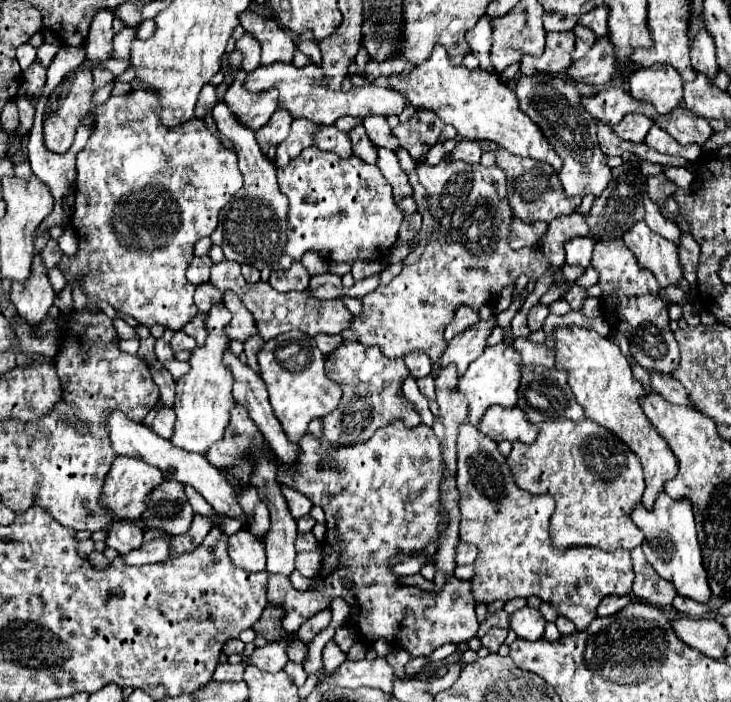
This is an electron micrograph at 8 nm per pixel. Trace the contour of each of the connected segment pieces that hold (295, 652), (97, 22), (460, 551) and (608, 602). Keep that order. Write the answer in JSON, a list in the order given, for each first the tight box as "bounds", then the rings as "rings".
[{"bounds":[287,642,307,664],"rings":[[[291,642],[291,646],[287,648],[287,654],[293,662],[303,664],[307,660],[307,644],[305,642]]]},{"bounds":[85,10,113,62],"rings":[[[97,10],[93,16],[89,36],[85,42],[85,54],[87,60],[101,62],[105,58],[111,58],[111,42],[113,42],[113,12],[111,10]]]},{"bounds":[455,542,477,566],"rings":[[[459,542],[457,550],[455,550],[455,562],[461,566],[461,564],[473,564],[473,560],[477,558],[477,548],[471,546],[471,544],[465,544],[465,542]]]},{"bounds":[597,596,633,618],"rings":[[[607,596],[601,600],[601,604],[597,606],[597,616],[605,618],[609,614],[615,614],[617,610],[623,610],[625,606],[629,606],[633,602],[631,596]]]}]

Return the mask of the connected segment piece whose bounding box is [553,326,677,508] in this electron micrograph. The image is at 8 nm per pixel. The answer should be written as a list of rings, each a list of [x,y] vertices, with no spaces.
[[[557,326],[553,330],[553,340],[555,368],[569,372],[569,386],[577,402],[583,406],[585,416],[609,428],[639,456],[645,474],[645,492],[641,502],[651,508],[657,494],[663,490],[665,480],[677,474],[677,458],[669,450],[667,442],[653,430],[651,422],[637,404],[637,398],[645,394],[641,382],[633,378],[629,362],[621,354],[619,346],[611,338],[599,336],[595,330],[581,326]]]

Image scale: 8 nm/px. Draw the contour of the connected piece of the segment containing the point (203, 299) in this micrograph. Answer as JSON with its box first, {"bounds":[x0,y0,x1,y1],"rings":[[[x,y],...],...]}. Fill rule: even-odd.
{"bounds":[195,282,223,312],"rings":[[[209,282],[197,286],[197,290],[195,290],[195,304],[197,304],[197,308],[199,308],[201,312],[209,312],[211,306],[213,306],[213,302],[221,302],[221,300],[223,300],[221,290],[217,290],[217,288],[215,288],[213,284],[209,284]]]}

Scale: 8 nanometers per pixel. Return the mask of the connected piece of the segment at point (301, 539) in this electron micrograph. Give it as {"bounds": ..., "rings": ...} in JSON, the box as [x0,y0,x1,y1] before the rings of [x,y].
{"bounds":[295,532,317,552],"rings":[[[307,532],[307,534],[297,534],[297,540],[295,540],[295,550],[297,550],[297,552],[313,550],[315,546],[317,546],[317,542],[315,542],[315,538],[313,538],[311,532]]]}

